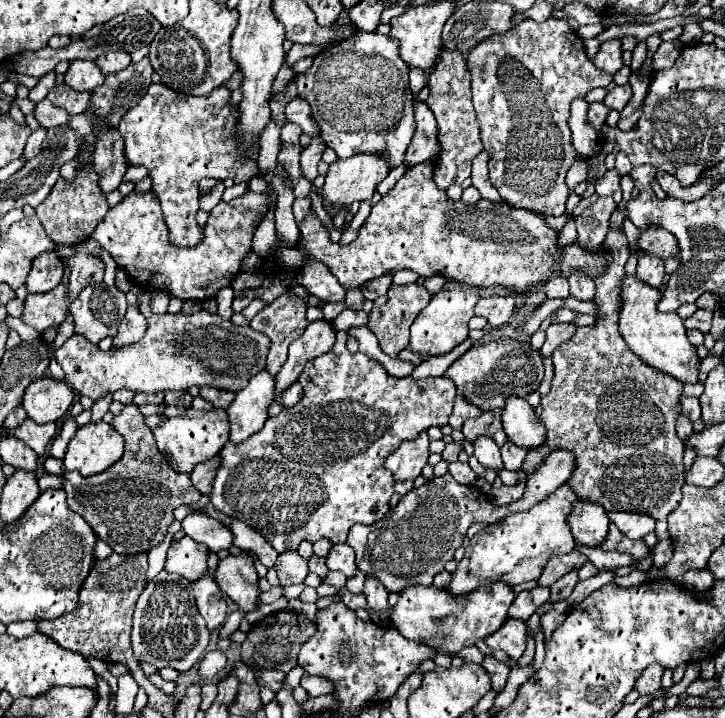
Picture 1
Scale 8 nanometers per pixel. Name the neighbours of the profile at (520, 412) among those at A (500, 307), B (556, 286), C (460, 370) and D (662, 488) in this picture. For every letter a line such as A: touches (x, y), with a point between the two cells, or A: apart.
A: apart
B: apart
C: touches (512, 395)
D: touches (544, 435)

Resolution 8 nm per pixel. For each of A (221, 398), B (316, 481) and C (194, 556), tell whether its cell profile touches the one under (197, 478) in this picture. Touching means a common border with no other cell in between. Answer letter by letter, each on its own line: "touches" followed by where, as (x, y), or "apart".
A: apart
B: touches (215, 474)
C: apart

